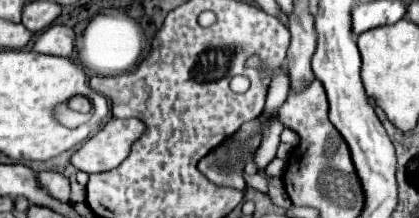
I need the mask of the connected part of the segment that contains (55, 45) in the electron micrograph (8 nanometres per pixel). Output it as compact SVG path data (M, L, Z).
M51 25L45 29L33 45L33 51L57 57L69 57L75 45L75 33L71 27L65 25Z

